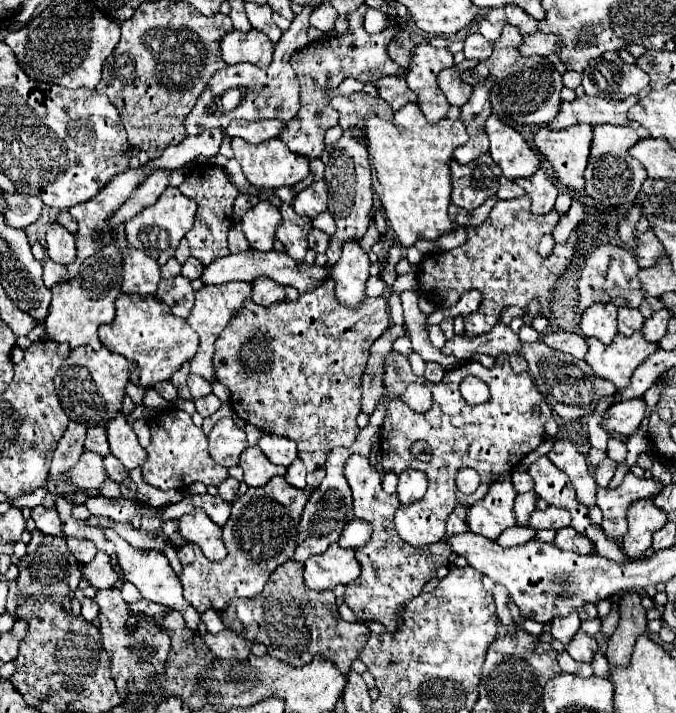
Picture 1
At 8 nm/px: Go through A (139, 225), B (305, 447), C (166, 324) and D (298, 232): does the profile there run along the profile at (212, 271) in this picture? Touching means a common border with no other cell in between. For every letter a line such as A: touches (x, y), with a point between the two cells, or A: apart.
A: apart
B: touches (315, 288)
C: apart
D: touches (293, 258)

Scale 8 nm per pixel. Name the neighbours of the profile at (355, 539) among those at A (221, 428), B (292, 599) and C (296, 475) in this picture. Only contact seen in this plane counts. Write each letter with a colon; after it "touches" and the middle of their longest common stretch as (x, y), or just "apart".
A: apart
B: apart
C: apart

